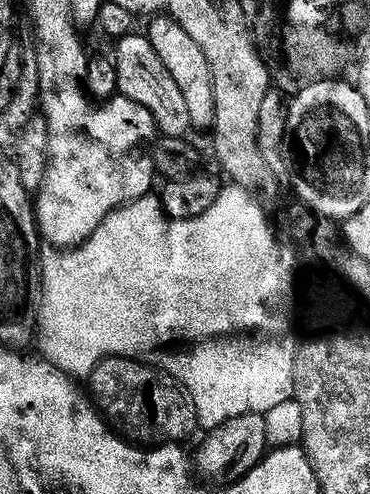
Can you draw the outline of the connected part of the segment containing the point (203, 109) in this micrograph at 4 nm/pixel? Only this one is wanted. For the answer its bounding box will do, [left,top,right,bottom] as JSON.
[146,16,216,129]

